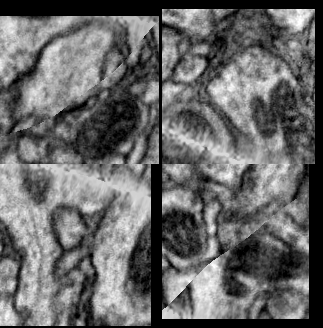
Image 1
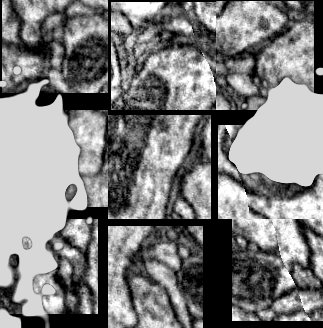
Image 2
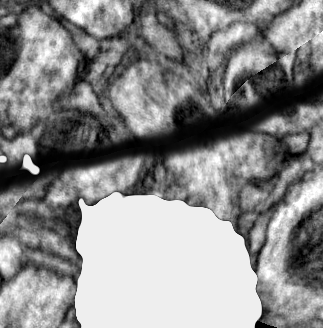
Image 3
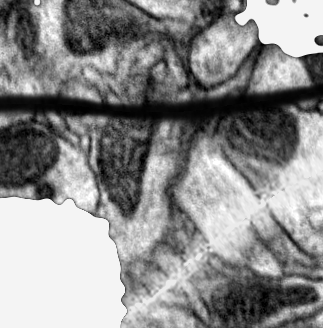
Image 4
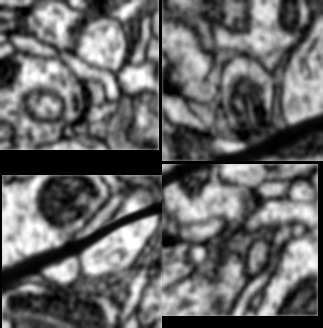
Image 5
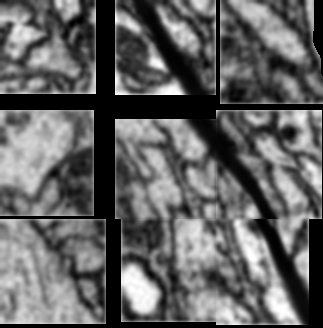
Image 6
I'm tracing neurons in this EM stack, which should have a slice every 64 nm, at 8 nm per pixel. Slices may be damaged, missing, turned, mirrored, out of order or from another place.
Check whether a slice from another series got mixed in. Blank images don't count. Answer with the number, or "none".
6

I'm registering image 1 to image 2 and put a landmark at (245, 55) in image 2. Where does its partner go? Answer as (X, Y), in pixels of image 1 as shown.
(188, 41)

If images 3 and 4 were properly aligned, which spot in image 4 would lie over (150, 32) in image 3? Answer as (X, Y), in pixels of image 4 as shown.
(174, 82)

